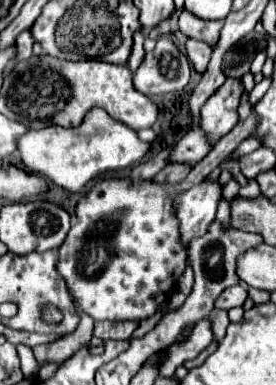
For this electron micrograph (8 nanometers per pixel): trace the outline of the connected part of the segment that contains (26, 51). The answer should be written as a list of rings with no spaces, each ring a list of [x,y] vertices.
[[[30,29],[22,31],[22,33],[18,35],[16,43],[18,43],[18,57],[16,57],[16,61],[20,61],[20,59],[28,59],[28,57],[32,55],[32,43],[34,43]]]

